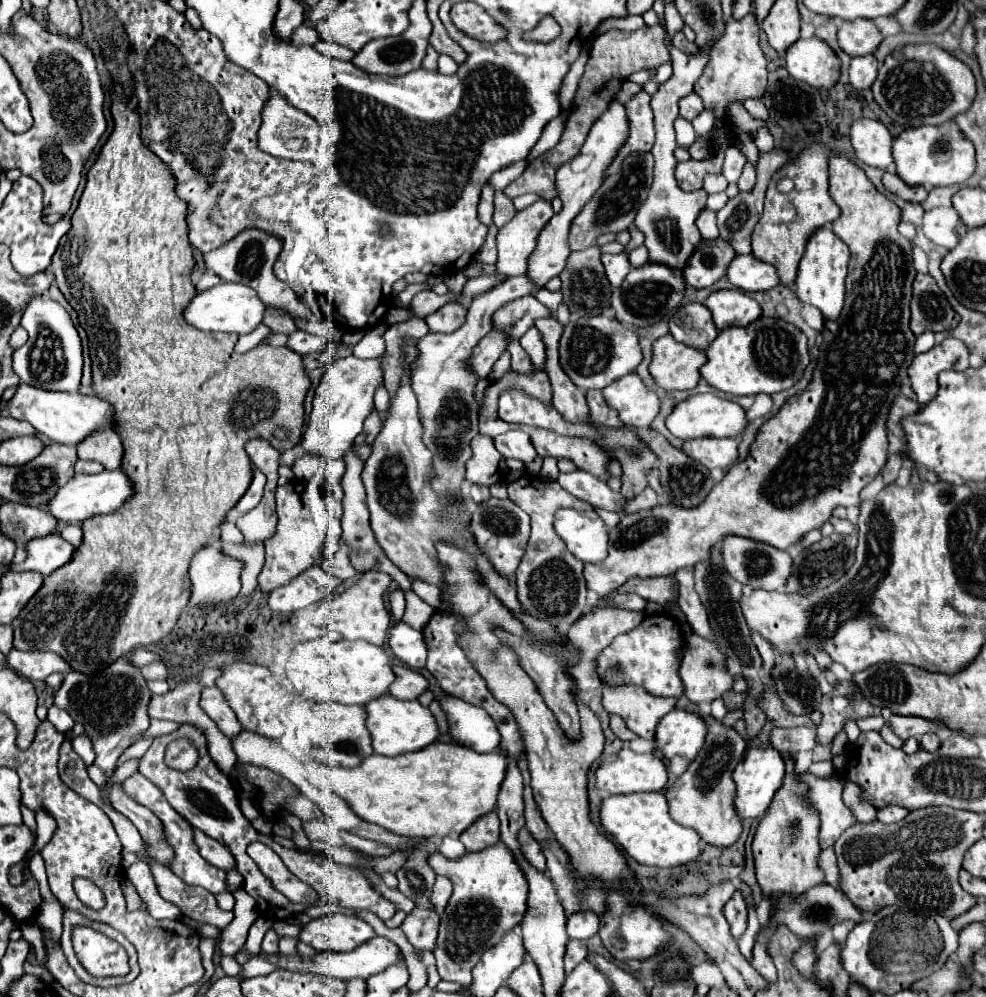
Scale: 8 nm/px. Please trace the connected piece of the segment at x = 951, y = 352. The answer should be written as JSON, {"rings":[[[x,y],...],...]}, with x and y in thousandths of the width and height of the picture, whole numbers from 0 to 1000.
{"rings":[[[968,338],[957,340],[953,346],[945,348],[939,354],[933,354],[927,358],[925,366],[921,368],[921,378],[925,382],[925,390],[931,396],[931,402],[935,406],[943,404],[951,394],[951,374],[982,370],[982,358],[984,352]]]}

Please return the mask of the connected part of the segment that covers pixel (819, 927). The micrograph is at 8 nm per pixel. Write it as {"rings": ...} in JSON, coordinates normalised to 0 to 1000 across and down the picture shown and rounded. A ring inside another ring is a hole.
{"rings":[[[834,886],[834,888],[828,888],[824,892],[819,892],[819,896],[813,896],[809,900],[801,900],[801,898],[791,898],[791,900],[785,900],[783,906],[781,906],[781,920],[779,924],[773,928],[769,940],[767,940],[767,948],[763,952],[763,958],[765,958],[765,972],[779,984],[787,984],[787,970],[783,966],[783,960],[779,958],[779,946],[781,946],[781,940],[787,936],[787,930],[791,928],[797,928],[805,938],[809,938],[811,942],[815,942],[817,946],[813,950],[809,950],[803,958],[803,968],[811,974],[811,978],[815,978],[815,982],[822,982],[824,976],[826,976],[826,966],[828,966],[828,942],[834,940],[840,930],[840,926],[852,926],[852,924],[858,924],[858,922],[864,922],[868,926],[876,924],[874,916],[870,910],[866,910],[866,906],[850,892],[846,892],[842,886]]]}

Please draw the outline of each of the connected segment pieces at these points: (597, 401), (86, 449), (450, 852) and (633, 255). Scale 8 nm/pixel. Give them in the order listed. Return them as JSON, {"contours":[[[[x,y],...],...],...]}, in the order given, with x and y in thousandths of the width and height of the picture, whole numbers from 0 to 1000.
{"contours":[[[[596,392],[594,394],[596,406],[598,406],[598,416],[602,426],[621,426],[621,428],[631,428],[625,412],[621,412],[615,404],[609,392]]],[[[101,428],[101,432],[95,432],[85,444],[77,446],[79,458],[89,462],[99,462],[105,466],[105,470],[120,470],[124,462],[124,444],[122,438],[114,430]]],[[[450,840],[448,848],[446,848],[446,856],[452,858],[454,862],[465,862],[471,858],[471,848],[465,844],[465,842],[458,842],[458,840]]],[[[651,246],[651,248],[645,248],[643,252],[639,252],[639,254],[637,254],[637,258],[639,258],[641,268],[649,268],[649,266],[657,264],[657,252],[655,252],[655,248],[653,248],[653,246]]]]}

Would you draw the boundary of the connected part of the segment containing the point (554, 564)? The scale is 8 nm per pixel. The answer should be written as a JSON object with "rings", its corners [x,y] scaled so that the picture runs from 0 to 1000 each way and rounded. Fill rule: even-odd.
{"rings":[[[533,476],[517,484],[515,498],[527,511],[531,511],[540,523],[540,537],[533,547],[533,557],[529,559],[529,565],[523,573],[525,603],[529,607],[529,613],[544,621],[552,621],[564,627],[568,633],[576,633],[578,627],[590,617],[590,613],[596,607],[596,601],[594,601],[596,591],[590,577],[592,565],[574,551],[570,541],[562,535],[560,523],[562,523],[562,513],[568,509],[590,511],[590,509],[600,509],[600,507],[584,501],[582,496],[576,496],[576,492],[568,488],[568,484],[550,482],[546,476]]]}

